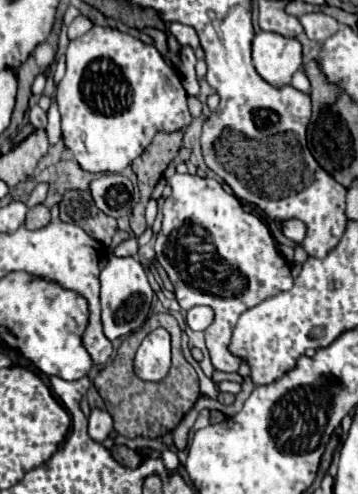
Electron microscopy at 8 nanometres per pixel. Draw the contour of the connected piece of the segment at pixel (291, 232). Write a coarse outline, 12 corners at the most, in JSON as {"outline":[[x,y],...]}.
{"outline":[[299,219],[283,221],[283,235],[295,243],[305,239]]}

